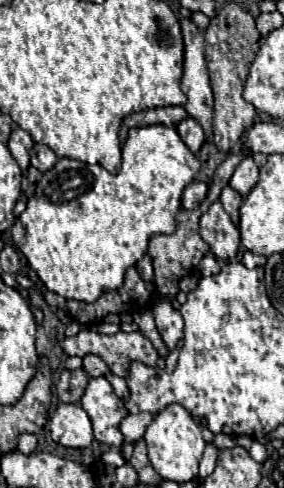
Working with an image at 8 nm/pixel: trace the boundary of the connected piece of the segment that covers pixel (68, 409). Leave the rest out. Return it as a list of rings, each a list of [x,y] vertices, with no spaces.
[[[59,404],[49,422],[51,438],[69,448],[87,448],[93,442],[91,420],[79,404]]]

